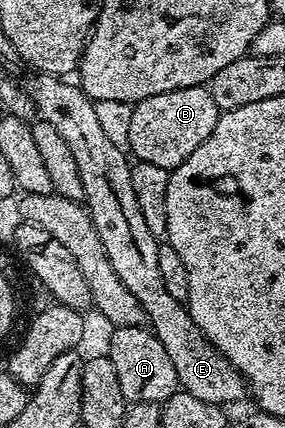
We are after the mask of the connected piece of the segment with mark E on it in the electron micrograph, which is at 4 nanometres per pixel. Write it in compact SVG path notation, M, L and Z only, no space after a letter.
M38 73L33 77L35 79L28 83L28 90L34 106L37 107L39 116L48 120L61 133L68 149L72 149L72 157L76 157L76 169L80 169L80 179L84 185L84 206L90 212L90 220L100 237L100 243L104 245L104 253L108 253L108 261L112 265L112 269L116 269L116 275L124 281L126 288L141 304L142 312L155 337L160 341L160 345L164 345L168 358L172 360L172 366L176 368L179 388L192 393L192 397L200 397L200 401L219 405L238 403L242 398L247 398L248 388L242 374L231 365L228 357L224 357L224 353L220 353L220 349L216 349L216 345L212 345L212 341L206 339L200 325L196 325L196 321L192 321L187 304L176 301L176 297L172 297L172 293L168 293L168 289L164 289L164 280L160 277L158 259L159 236L154 235L152 229L148 229L148 224L144 222L144 213L140 213L140 204L137 203L136 193L132 190L131 160L128 158L127 152L123 148L122 152L114 144L113 137L106 132L106 127L102 124L97 109L94 108L97 107L95 100L84 94L81 86L75 85L73 82L71 82L72 84L66 83L70 81L57 75Z

